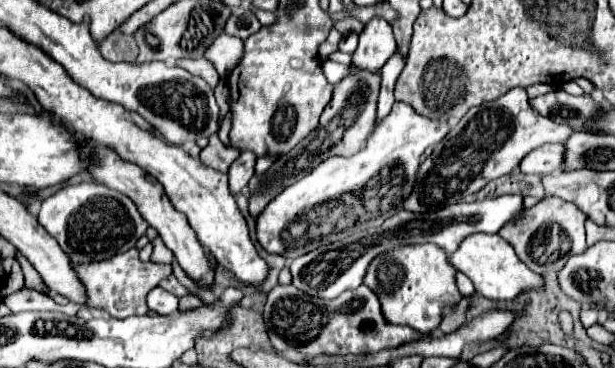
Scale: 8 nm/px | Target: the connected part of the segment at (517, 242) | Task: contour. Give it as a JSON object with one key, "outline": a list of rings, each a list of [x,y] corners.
{"outline":[[[545,197],[537,205],[523,209],[523,217],[507,221],[507,225],[501,227],[499,235],[515,247],[515,253],[531,271],[547,275],[563,269],[563,265],[571,255],[583,253],[587,249],[585,229],[583,229],[585,219],[587,217],[579,213],[575,205],[559,201],[557,197]]]}

